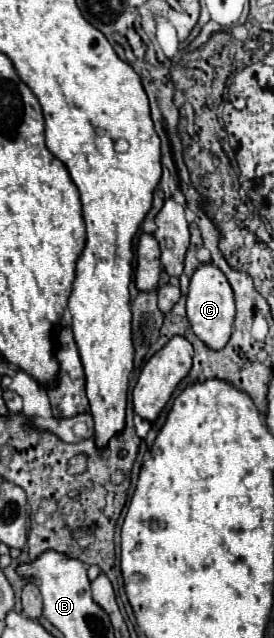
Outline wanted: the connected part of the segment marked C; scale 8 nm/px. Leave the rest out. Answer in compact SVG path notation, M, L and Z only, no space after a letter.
M202 264L194 272L190 280L188 300L186 300L186 312L196 338L202 340L208 348L222 350L228 344L232 334L232 324L234 324L234 292L226 276L214 264Z

